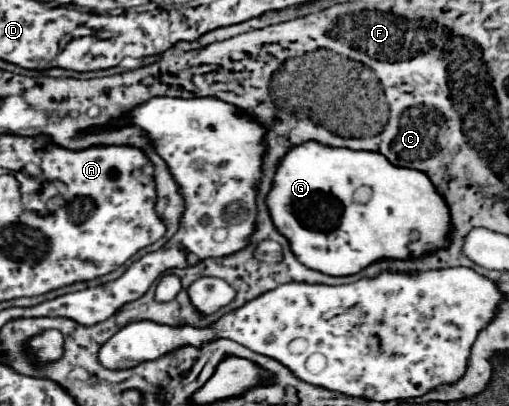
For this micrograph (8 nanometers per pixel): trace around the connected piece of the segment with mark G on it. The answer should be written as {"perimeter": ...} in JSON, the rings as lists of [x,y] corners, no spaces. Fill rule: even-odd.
{"perimeter":[[[315,141],[287,151],[279,163],[267,205],[275,227],[289,239],[297,259],[309,269],[333,277],[357,275],[379,259],[417,259],[421,253],[429,253],[429,249],[445,249],[445,237],[449,237],[449,205],[445,205],[445,197],[441,197],[425,173],[395,167],[381,153],[331,149]],[[363,187],[371,189],[367,197],[361,193]]]}

